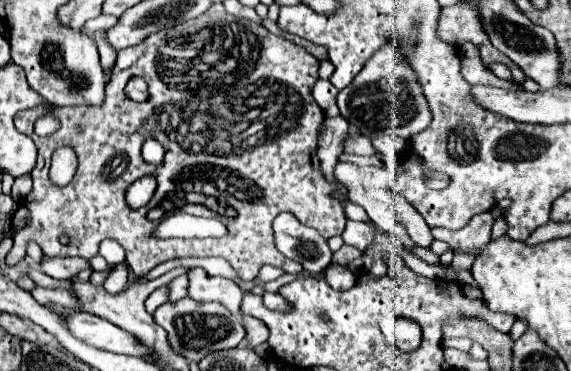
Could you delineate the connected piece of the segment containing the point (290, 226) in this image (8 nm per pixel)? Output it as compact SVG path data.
M282 212L272 222L274 244L290 260L302 264L308 272L322 272L332 260L332 250L320 234L300 224L292 214Z

